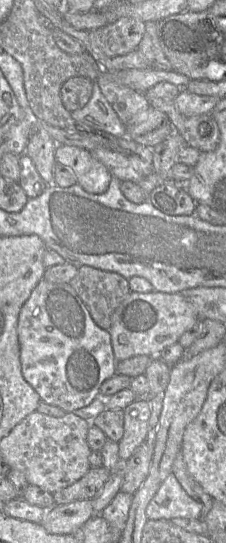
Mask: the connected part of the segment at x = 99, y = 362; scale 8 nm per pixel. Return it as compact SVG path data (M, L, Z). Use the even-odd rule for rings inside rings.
M43 278L20 310L17 332L24 379L43 402L60 407L66 413L90 405L100 396L102 384L117 373L111 334L96 324L87 306L69 283L55 284Z

